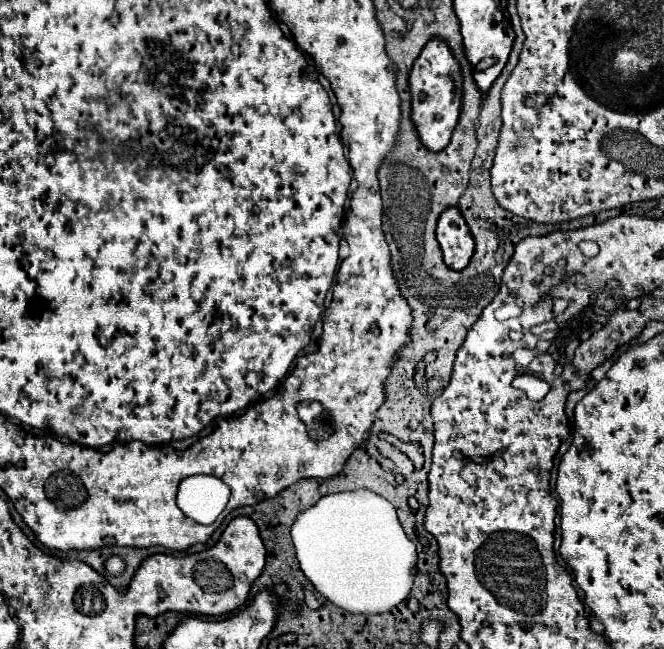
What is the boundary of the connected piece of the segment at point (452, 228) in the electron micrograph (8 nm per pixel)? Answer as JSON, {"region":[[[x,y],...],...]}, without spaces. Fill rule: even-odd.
{"region":[[[456,206],[444,210],[438,218],[436,240],[442,248],[444,262],[452,270],[462,270],[468,266],[474,254],[474,238]]]}

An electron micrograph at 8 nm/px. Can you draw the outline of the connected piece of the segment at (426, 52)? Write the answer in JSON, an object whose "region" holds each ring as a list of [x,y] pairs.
{"region":[[[432,38],[416,58],[416,64],[412,66],[412,72],[408,76],[408,88],[412,96],[412,122],[416,124],[420,142],[430,152],[444,150],[452,136],[454,126],[458,124],[462,98],[460,84],[462,84],[460,66],[454,60],[450,48],[442,40]]]}

